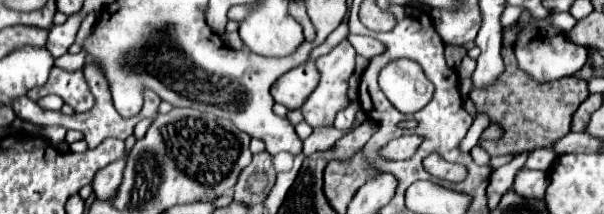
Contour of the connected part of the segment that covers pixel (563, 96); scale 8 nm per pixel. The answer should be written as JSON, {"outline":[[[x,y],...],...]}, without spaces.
{"outline":[[[502,49],[504,73],[488,87],[472,89],[470,99],[478,113],[486,113],[490,123],[502,127],[504,135],[494,141],[480,141],[480,147],[490,155],[520,155],[538,147],[550,147],[554,139],[560,139],[570,131],[572,115],[578,105],[588,97],[588,83],[578,77],[562,77],[550,83],[534,83],[528,75],[518,71],[514,51]]]}

